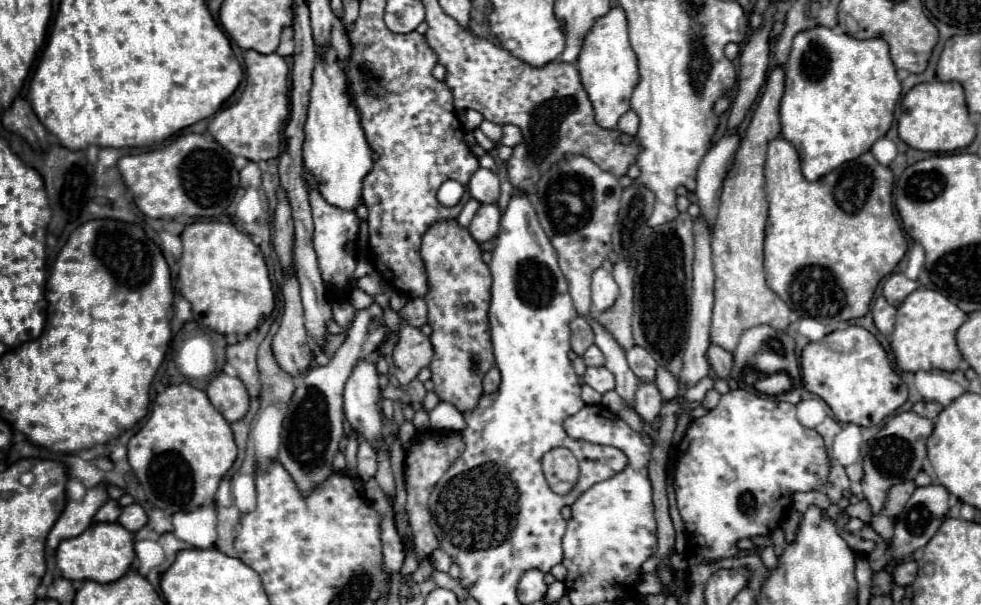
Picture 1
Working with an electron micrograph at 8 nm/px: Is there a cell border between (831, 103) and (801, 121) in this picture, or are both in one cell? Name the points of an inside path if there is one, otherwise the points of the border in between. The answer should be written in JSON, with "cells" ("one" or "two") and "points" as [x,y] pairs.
{"cells":"one","points":[[816,108]]}

